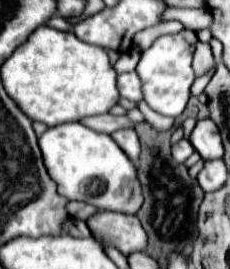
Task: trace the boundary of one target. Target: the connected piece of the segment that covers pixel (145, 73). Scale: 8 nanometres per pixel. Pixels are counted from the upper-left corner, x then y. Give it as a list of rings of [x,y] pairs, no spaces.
[[[181,30],[173,36],[159,36],[151,48],[143,50],[141,60],[137,64],[137,74],[143,82],[143,94],[145,102],[163,116],[177,118],[191,96],[191,84],[195,80],[191,62],[193,62],[193,50],[197,46],[197,34],[193,30]]]

